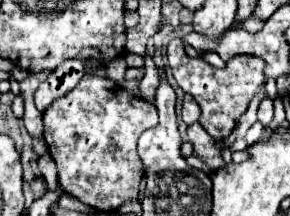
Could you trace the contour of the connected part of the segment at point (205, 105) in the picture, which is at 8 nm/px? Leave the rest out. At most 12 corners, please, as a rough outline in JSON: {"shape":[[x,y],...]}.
{"shape":[[168,44],[178,86],[202,110],[216,140],[230,136],[264,84],[260,58],[236,56],[224,70]]}

